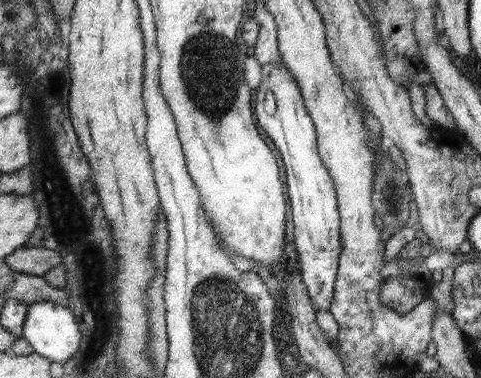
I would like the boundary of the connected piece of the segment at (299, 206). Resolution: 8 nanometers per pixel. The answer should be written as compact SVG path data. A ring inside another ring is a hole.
M282 59L280 63L262 65L262 79L256 89L253 111L257 123L265 130L266 137L275 143L281 154L281 162L284 163L285 185L288 187L289 206L292 206L293 242L299 253L298 265L304 285L317 306L321 310L328 310L332 304L338 259L343 250L341 219L333 178L319 158L317 132L311 115L307 113L300 84Z

